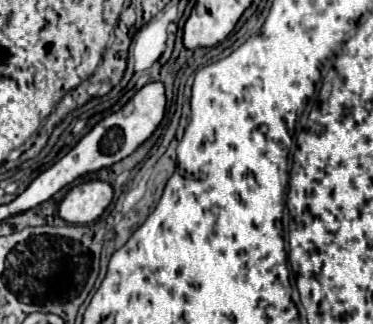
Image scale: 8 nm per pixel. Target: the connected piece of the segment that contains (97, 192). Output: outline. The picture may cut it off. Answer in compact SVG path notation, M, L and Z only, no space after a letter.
M85 181L71 187L63 201L59 203L59 217L67 223L85 225L95 219L107 209L113 199L113 189L105 181Z

